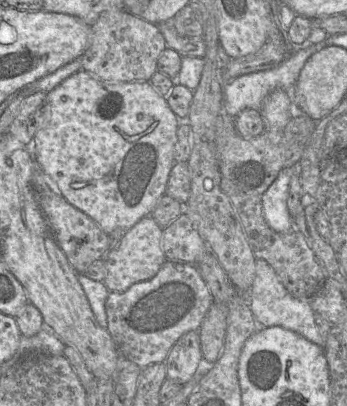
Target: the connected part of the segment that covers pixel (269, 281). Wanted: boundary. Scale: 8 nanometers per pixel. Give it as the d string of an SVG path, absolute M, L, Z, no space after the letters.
M256 259L255 279L249 291L249 295L246 295L246 297L257 324L260 325L260 327L281 326L300 334L319 346L325 346L325 342L319 333L315 320L315 312L311 307L310 301L293 297L267 261Z

